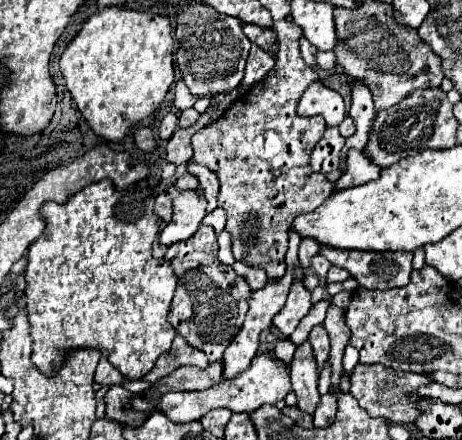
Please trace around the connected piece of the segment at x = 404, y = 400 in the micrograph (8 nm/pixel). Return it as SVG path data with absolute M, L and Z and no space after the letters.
M355 365L351 373L351 387L349 393L357 399L359 407L363 407L371 417L385 417L389 423L415 423L421 417L421 397L417 393L417 387L433 383L429 375L417 375L407 371L395 371L391 367L383 365Z

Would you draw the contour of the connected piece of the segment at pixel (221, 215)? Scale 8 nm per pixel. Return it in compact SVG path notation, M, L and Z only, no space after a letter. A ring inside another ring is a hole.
M217 207L215 211L207 213L207 215L205 215L203 225L211 225L217 233L221 233L221 231L225 229L225 211L223 211L221 207Z

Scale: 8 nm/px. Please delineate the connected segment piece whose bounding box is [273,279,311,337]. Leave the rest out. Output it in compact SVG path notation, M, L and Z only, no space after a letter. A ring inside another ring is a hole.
M297 279L291 285L291 291L289 291L285 307L275 315L273 325L285 337L289 337L295 331L295 327L299 325L299 321L309 313L309 309L311 309L311 293L305 289L303 279Z

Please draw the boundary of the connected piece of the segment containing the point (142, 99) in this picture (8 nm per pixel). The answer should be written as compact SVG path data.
M105 7L91 15L75 39L69 41L59 59L59 67L67 81L67 89L77 103L77 109L87 119L91 129L109 141L121 141L133 125L137 125L161 105L169 85L173 83L171 21L161 13L133 11L127 7Z

